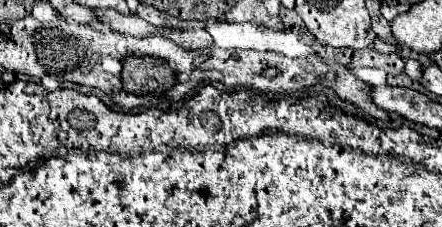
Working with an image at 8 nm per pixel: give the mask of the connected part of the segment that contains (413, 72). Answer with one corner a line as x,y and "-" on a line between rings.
405,58
405,74
411,80
421,80
423,78
423,66
413,58

